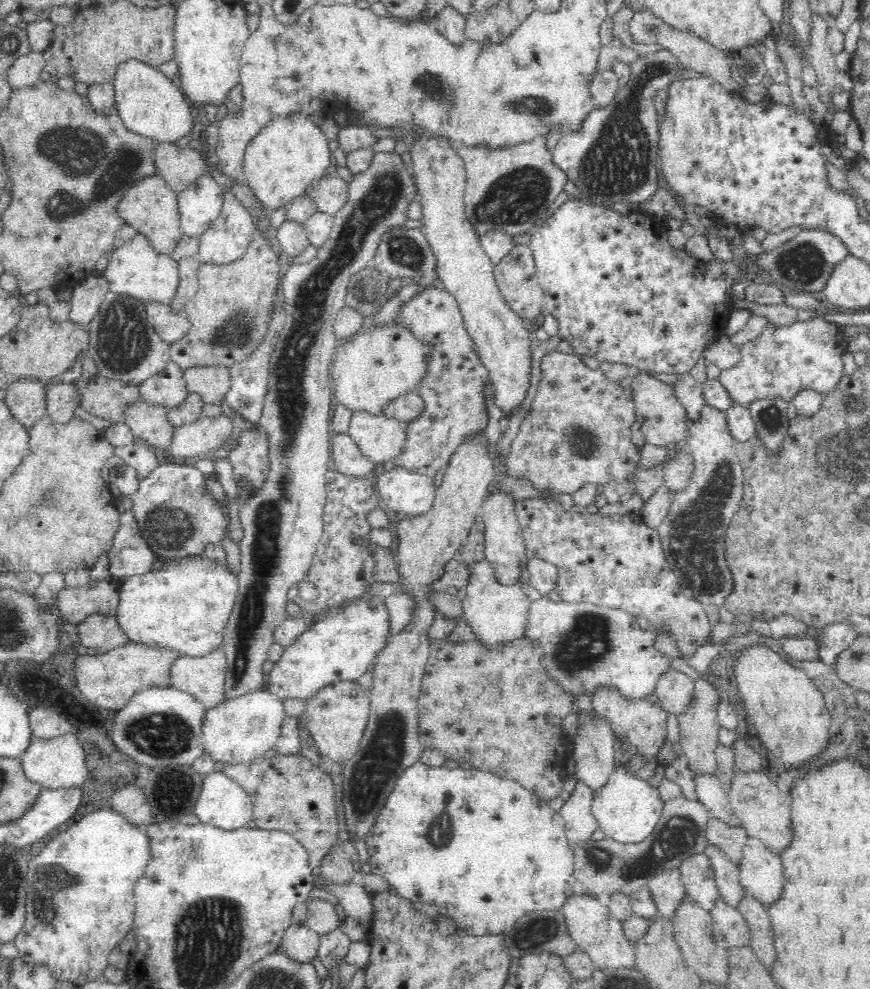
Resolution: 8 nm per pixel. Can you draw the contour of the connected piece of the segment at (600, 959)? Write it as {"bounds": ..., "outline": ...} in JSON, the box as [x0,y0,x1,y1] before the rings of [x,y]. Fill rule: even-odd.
{"bounds":[563,896,635,972],"outline":[[[570,896],[563,904],[568,934],[593,962],[595,972],[622,972],[635,968],[635,948],[626,940],[621,922],[592,897]]]}

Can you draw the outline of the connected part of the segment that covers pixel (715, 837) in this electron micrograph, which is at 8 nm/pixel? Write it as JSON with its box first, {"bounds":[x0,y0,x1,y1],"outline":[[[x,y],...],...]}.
{"bounds":[704,815,748,863],"outline":[[[709,815],[704,826],[704,836],[728,855],[730,860],[738,863],[738,858],[747,847],[748,836],[746,829],[739,826],[730,826],[727,822]]]}

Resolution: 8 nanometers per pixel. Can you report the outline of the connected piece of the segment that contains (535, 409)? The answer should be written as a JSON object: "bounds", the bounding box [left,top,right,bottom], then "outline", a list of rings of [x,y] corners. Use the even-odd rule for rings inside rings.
{"bounds":[502,351,638,493],"outline":[[[551,351],[541,358],[540,368],[536,396],[511,444],[510,457],[502,464],[503,474],[525,474],[541,488],[566,490],[570,493],[585,481],[598,486],[612,480],[612,477],[617,483],[623,483],[626,479],[632,481],[634,467],[638,463],[638,448],[629,440],[629,427],[633,423],[629,390],[607,379],[599,368],[588,369],[574,353]]]}

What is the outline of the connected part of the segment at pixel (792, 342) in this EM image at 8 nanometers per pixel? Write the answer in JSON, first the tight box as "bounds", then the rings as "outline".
{"bounds":[718,319,848,405],"outline":[[[823,319],[792,322],[783,329],[769,325],[760,338],[741,346],[740,364],[721,371],[718,379],[736,400],[735,404],[746,405],[750,400],[776,394],[790,401],[798,392],[808,389],[824,396],[845,375],[842,356],[848,351],[848,346],[842,328]]]}

